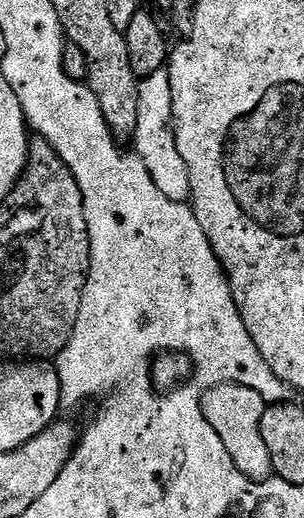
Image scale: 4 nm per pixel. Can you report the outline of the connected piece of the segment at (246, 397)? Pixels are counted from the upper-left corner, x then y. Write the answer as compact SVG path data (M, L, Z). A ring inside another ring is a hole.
M219 382L216 387L209 388L202 395L202 413L208 426L216 430L220 442L224 442L224 450L228 450L232 462L240 472L249 480L259 482L274 476L272 457L268 454L268 445L264 442L264 434L260 430L260 418L264 418L267 403L264 398L260 398L260 394L256 394L256 390L233 382Z

